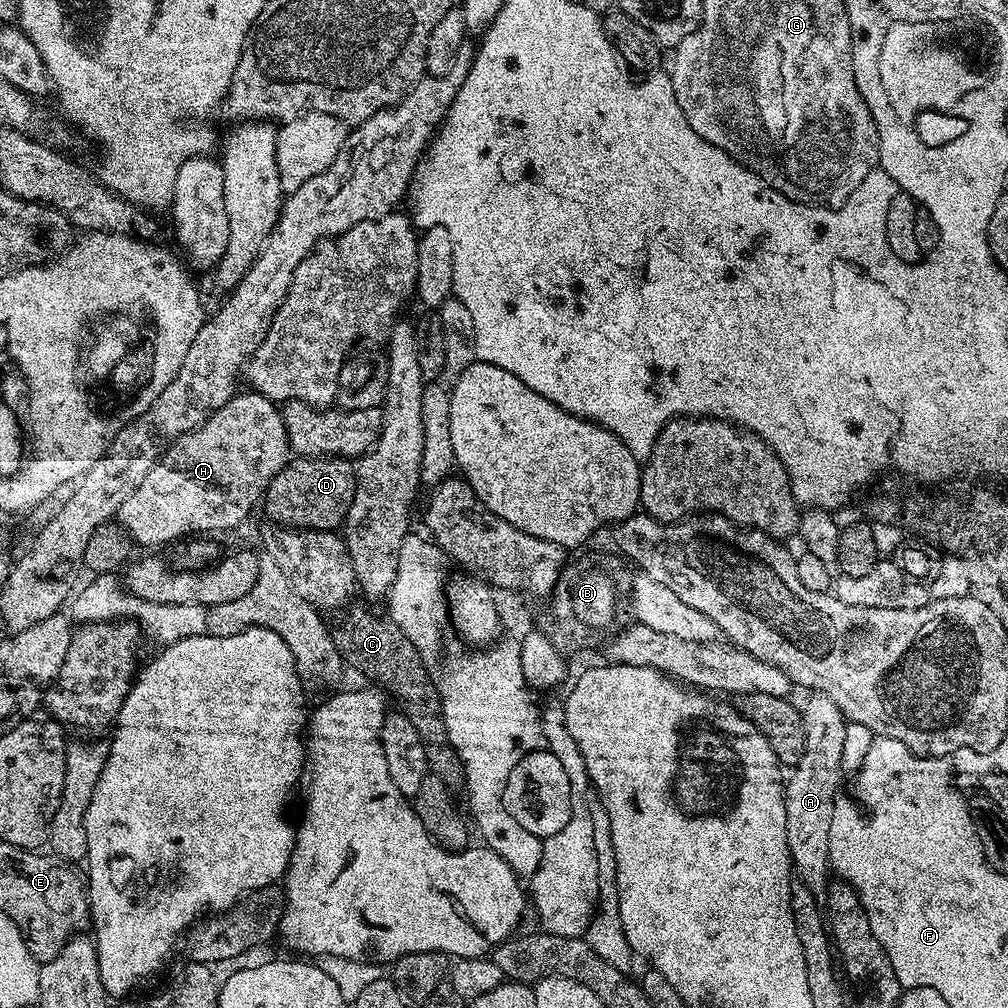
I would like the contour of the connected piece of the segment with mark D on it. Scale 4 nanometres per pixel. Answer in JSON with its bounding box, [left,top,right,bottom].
[262,456,356,532]

